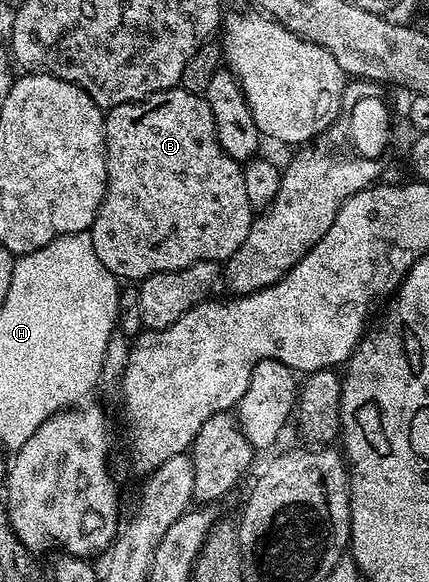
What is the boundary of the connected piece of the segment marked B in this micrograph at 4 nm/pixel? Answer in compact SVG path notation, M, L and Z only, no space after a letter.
M182 86L171 87L165 91L156 91L133 103L123 103L117 107L107 108L104 116L104 157L108 160L108 184L102 205L94 217L90 228L94 253L98 253L98 261L110 269L117 280L139 281L154 273L177 271L186 265L194 265L198 261L226 261L246 241L246 233L250 233L254 212L250 201L246 198L246 181L244 168L237 160L230 158L218 145L214 129L214 113L203 95L190 93Z

